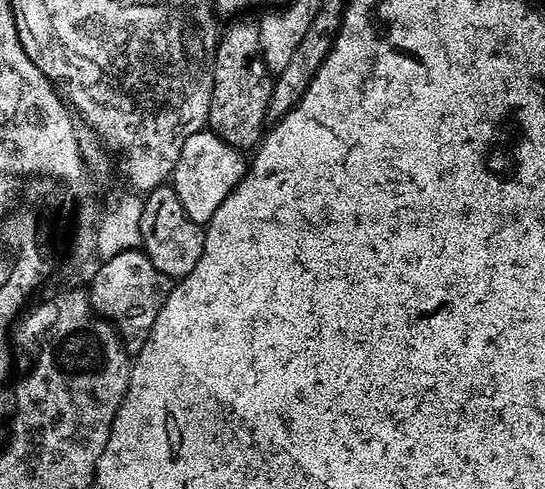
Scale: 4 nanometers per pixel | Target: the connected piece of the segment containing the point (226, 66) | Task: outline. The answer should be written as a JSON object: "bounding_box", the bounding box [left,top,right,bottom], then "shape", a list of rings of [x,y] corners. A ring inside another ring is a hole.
{"bounding_box":[209,24,274,150],"shape":[[[257,24],[242,25],[239,29],[228,30],[227,33],[225,30],[218,38],[212,68],[214,94],[210,100],[209,132],[224,139],[224,143],[234,149],[253,150],[261,142],[268,125],[266,113],[274,85],[272,74],[262,58]]]}

